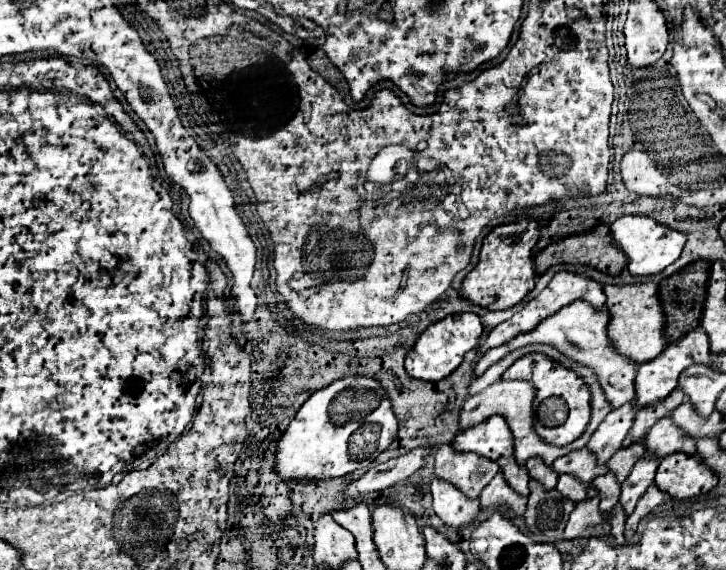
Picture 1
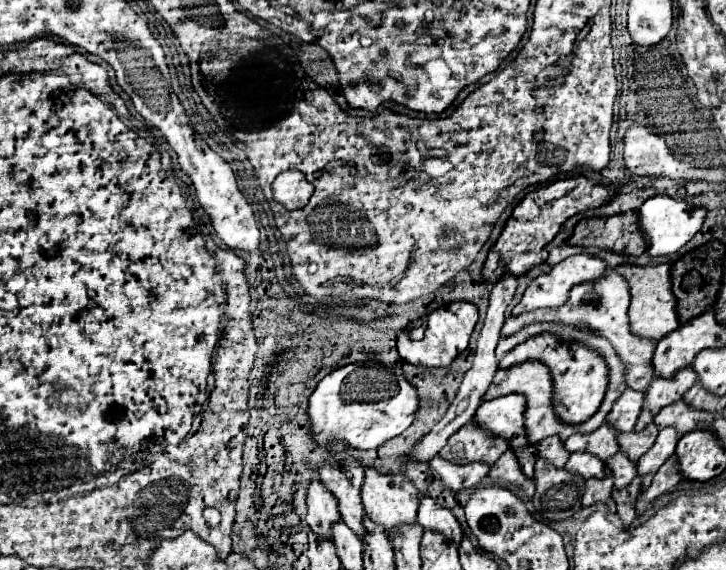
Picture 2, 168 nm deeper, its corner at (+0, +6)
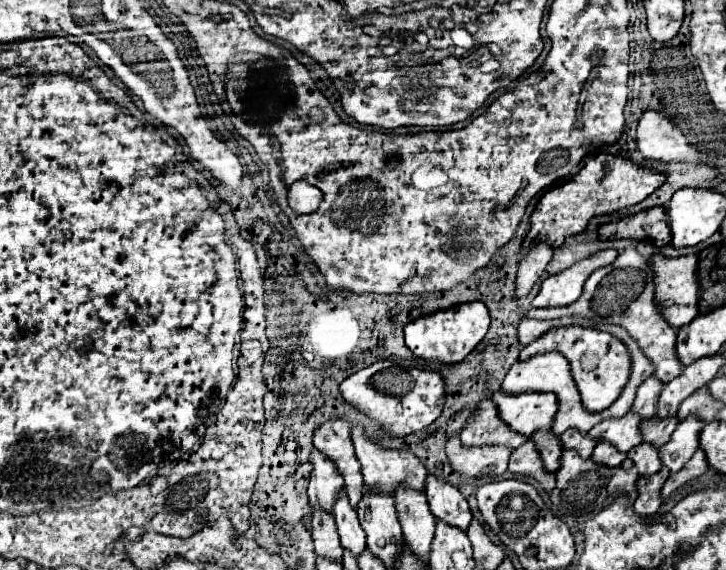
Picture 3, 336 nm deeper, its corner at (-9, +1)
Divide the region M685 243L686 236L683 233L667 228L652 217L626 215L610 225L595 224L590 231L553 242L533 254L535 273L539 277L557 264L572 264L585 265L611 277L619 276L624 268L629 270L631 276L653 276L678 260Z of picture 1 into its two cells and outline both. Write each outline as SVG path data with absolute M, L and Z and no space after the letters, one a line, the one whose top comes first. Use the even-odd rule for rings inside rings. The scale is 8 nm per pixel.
M626 215L608 225L611 242L626 257L626 268L631 276L653 276L676 262L685 247L686 236L658 223L652 217Z
M595 224L590 231L553 242L540 250L539 253L533 254L536 277L545 274L549 268L557 266L557 264L585 265L603 274L610 274L611 277L619 276L626 268L626 257L618 251L617 247L614 247L614 243L610 239L610 232L607 229L608 225Z

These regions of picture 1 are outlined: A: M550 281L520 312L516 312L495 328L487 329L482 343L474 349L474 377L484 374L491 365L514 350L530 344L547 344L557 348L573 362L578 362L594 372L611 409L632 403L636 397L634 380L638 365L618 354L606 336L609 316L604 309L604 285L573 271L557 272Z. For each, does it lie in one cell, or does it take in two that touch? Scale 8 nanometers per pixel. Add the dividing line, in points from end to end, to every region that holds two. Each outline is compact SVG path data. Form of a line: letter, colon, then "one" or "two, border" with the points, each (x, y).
A: two, border (603, 309), (597, 309), (576, 299), (545, 317), (530, 331), (491, 347), (474, 365)

